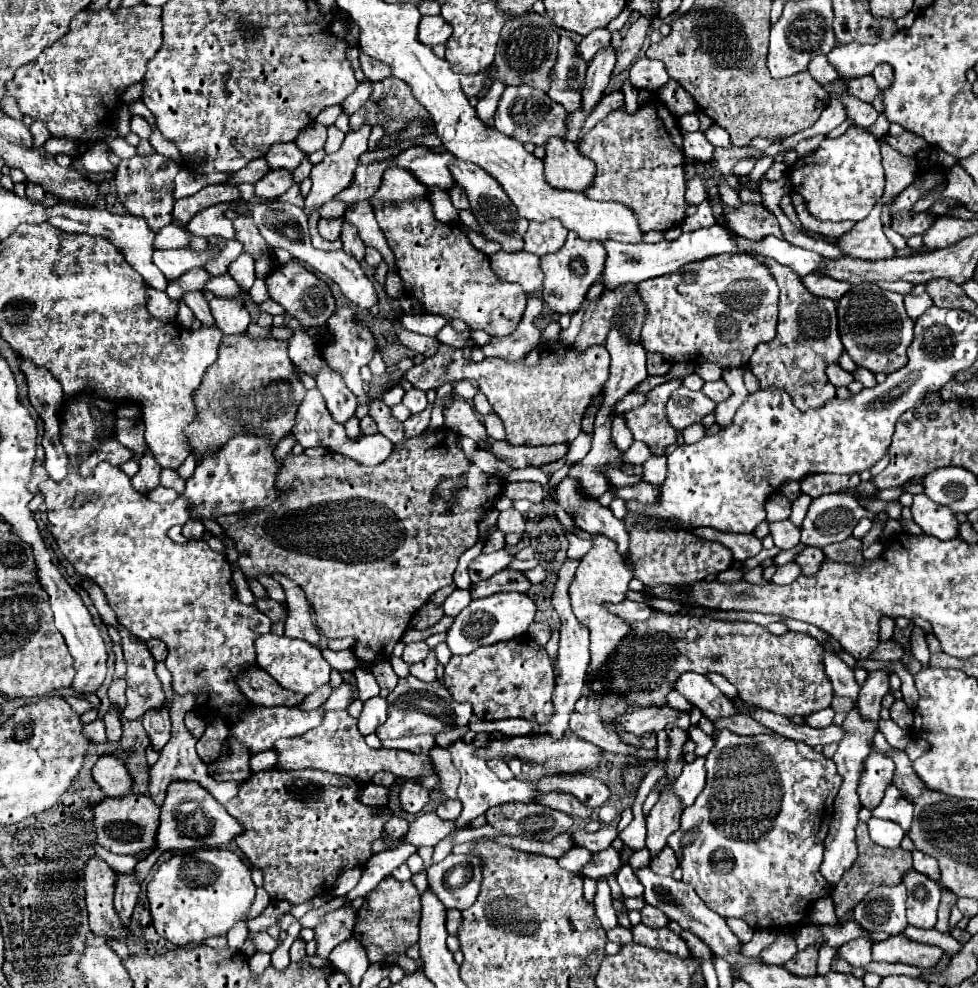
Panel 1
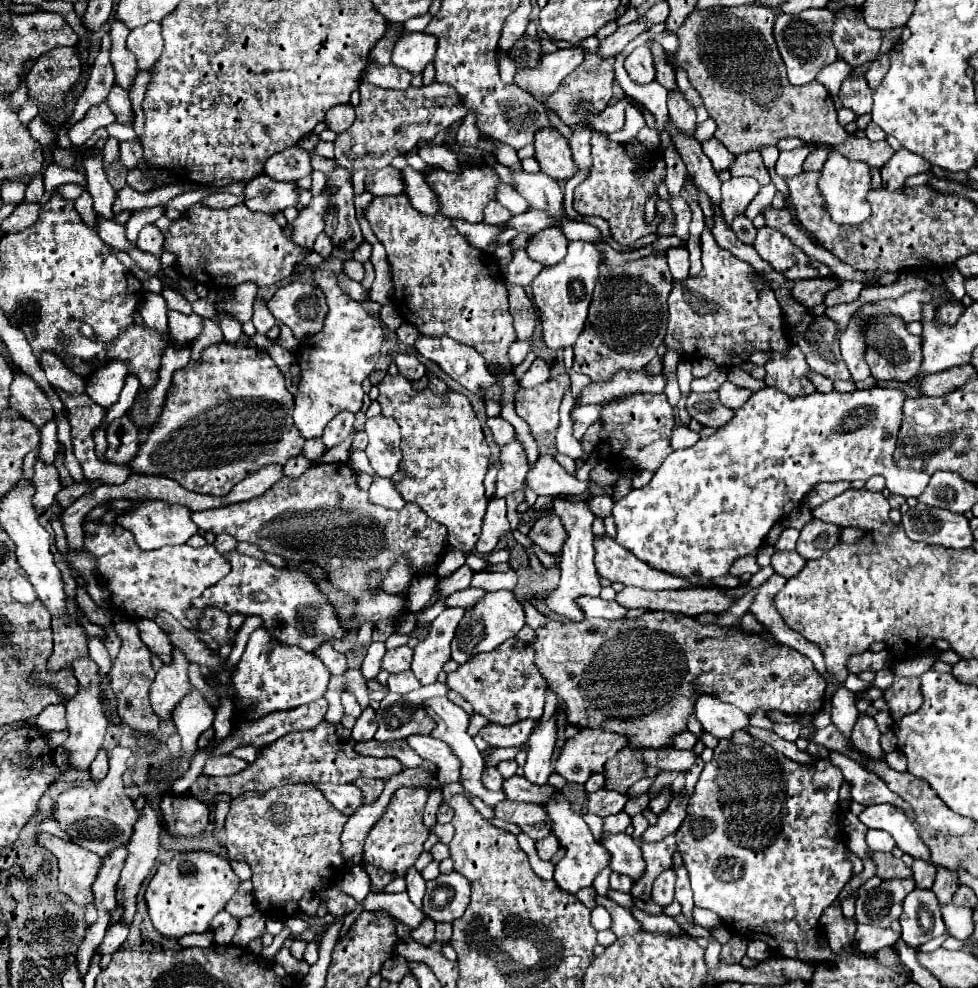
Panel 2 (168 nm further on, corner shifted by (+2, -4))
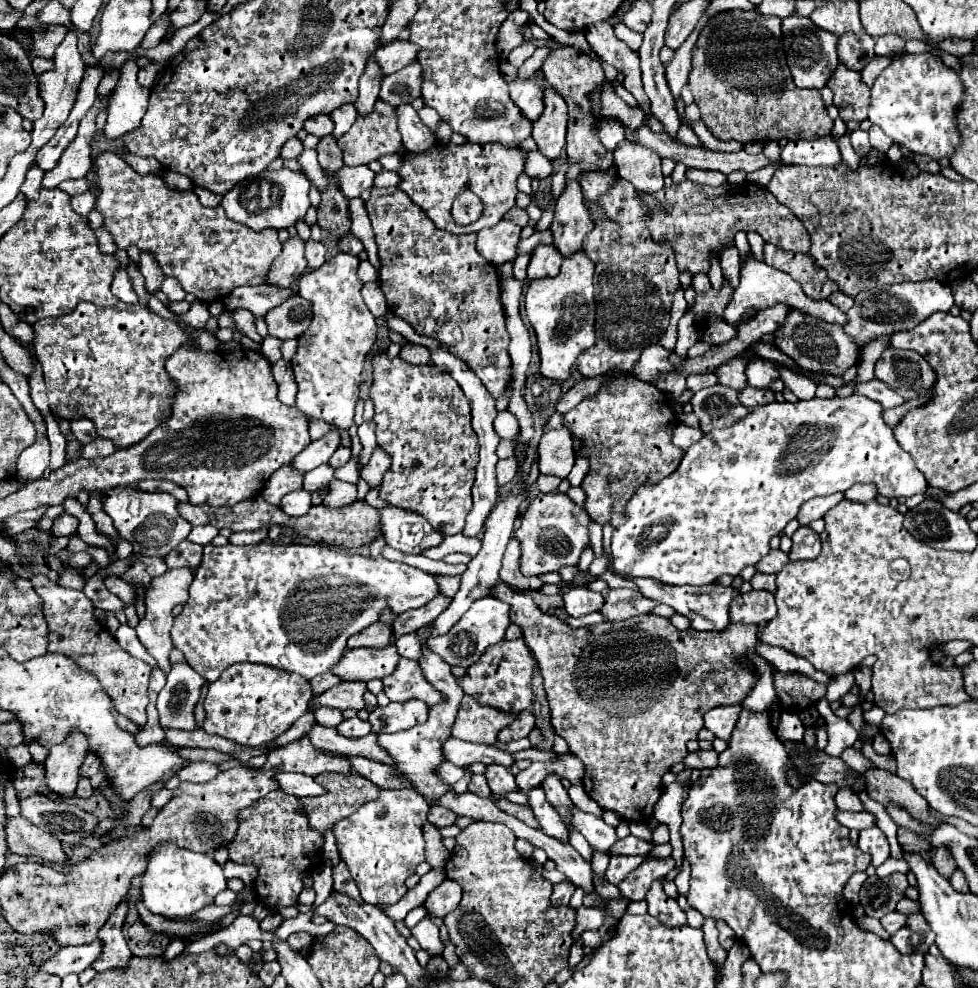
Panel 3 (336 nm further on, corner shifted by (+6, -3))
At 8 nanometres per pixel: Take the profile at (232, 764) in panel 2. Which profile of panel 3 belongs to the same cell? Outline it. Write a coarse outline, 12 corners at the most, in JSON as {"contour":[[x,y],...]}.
{"contour":[[196,761],[180,769],[178,779],[206,783],[220,769],[216,763]]}

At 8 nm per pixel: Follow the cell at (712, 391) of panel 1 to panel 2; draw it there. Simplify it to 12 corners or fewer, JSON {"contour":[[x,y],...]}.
{"contour":[[724,382],[716,392],[732,410],[750,398],[750,390]]}

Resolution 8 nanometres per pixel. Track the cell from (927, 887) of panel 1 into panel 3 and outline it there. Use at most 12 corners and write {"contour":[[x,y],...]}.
{"contour":[[910,915],[892,935],[904,955],[926,953],[934,943],[926,919]]}

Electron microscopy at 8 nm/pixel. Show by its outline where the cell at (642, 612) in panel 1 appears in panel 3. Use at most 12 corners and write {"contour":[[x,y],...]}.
{"contour":[[586,587],[564,591],[564,609],[570,617],[600,611],[602,593]]}

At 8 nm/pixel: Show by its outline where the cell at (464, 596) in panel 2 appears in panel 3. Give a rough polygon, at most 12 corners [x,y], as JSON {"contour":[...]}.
{"contour":[[436,595],[428,605],[396,615],[394,637],[432,623],[450,597]]}

